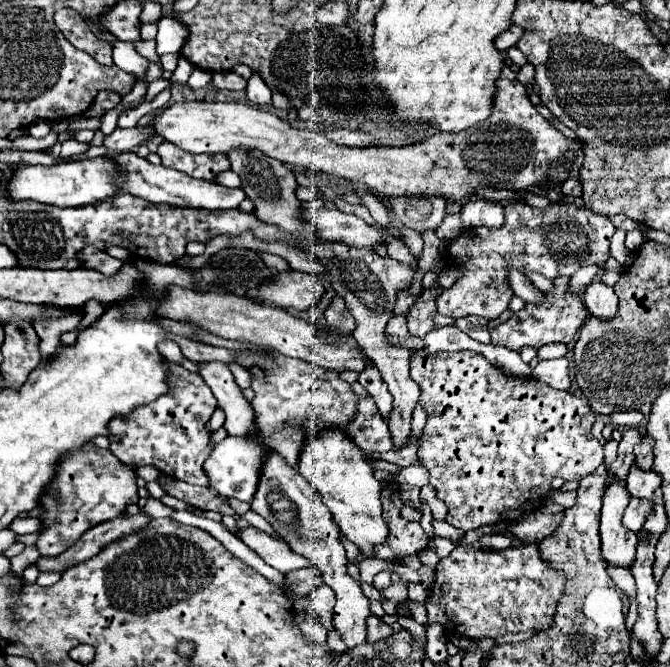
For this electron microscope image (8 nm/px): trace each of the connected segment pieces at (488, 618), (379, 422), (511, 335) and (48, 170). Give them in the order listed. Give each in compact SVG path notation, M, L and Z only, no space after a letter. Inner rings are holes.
M470 545L456 547L450 557L436 565L436 581L430 589L430 597L426 599L428 623L442 623L448 635L462 635L472 641L480 641L484 637L496 639L504 633L520 633L530 629L544 631L552 625L556 603L562 595L562 585L562 573L550 569L550 565L538 557L538 545L522 545L504 551L484 551Z
M372 397L358 401L358 413L346 427L346 435L356 443L356 447L362 449L366 459L370 459L372 453L384 453L392 449L390 431L386 429L386 421L378 413Z
M556 277L552 283L554 283L554 287L544 293L542 301L524 303L524 307L518 313L512 313L512 317L508 321L504 321L502 325L498 325L496 329L490 331L494 345L502 345L512 351L520 351L522 347L540 349L542 345L556 343L556 341L558 343L572 343L574 341L580 325L588 317L588 309L582 303L580 295L572 293L568 289L570 277Z
M108 157L84 159L84 161L66 161L58 165L30 165L18 167L12 177L6 181L6 197L8 201L38 201L54 207L78 207L90 205L94 201L102 201L110 197L110 193L118 193L118 187L112 185L110 177L116 173L116 165Z

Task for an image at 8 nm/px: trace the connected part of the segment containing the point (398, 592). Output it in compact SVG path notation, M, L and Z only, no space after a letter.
M400 579L398 583L392 583L388 589L384 589L384 591L382 591L382 595L384 595L386 599L396 601L396 603L406 601L406 599L408 599L408 581Z

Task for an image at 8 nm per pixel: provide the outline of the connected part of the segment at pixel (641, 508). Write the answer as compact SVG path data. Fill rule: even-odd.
M630 501L624 509L622 515L622 525L632 531L638 533L642 529L642 517L646 517L646 505L642 505L642 501Z

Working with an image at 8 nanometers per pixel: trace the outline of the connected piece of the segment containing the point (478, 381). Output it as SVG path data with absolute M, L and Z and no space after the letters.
M416 349L412 351L410 357L410 375L414 377L414 381L420 385L420 403L422 407L428 411L428 421L426 427L422 431L420 437L420 449L418 449L418 461L428 469L430 473L430 485L436 489L438 499L442 499L448 507L448 515L446 521L456 527L462 529L464 533L480 529L484 525L494 525L494 523L512 523L518 521L520 517L524 517L530 511L536 511L542 507L546 493L552 489L552 479L562 477L564 481L580 481L582 477L590 475L602 461L604 461L604 449L598 443L596 437L592 437L590 429L596 421L594 411L590 409L586 399L580 399L576 395L572 395L570 391L556 391L556 389L548 389L548 385L542 385L538 379L532 377L512 377L506 375L504 371L500 371L498 367L490 365L490 361L474 351L458 351L458 353L426 353L424 349Z

